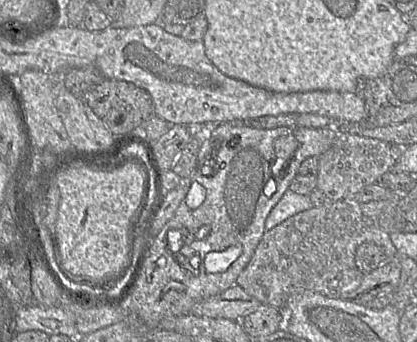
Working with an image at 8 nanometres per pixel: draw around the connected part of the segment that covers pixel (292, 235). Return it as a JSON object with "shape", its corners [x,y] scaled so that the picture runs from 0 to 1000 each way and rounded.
{"shape":[[[849,582],[784,585],[782,596],[719,620],[638,675],[602,760],[573,801],[566,830],[628,892],[667,904],[679,904],[700,865],[729,854],[813,871],[825,836],[851,819],[866,819],[873,807],[851,769],[854,731],[871,711],[897,711],[926,746],[928,763],[959,763],[962,749],[940,711],[935,684],[904,664],[897,637],[868,626],[861,591]]]}

